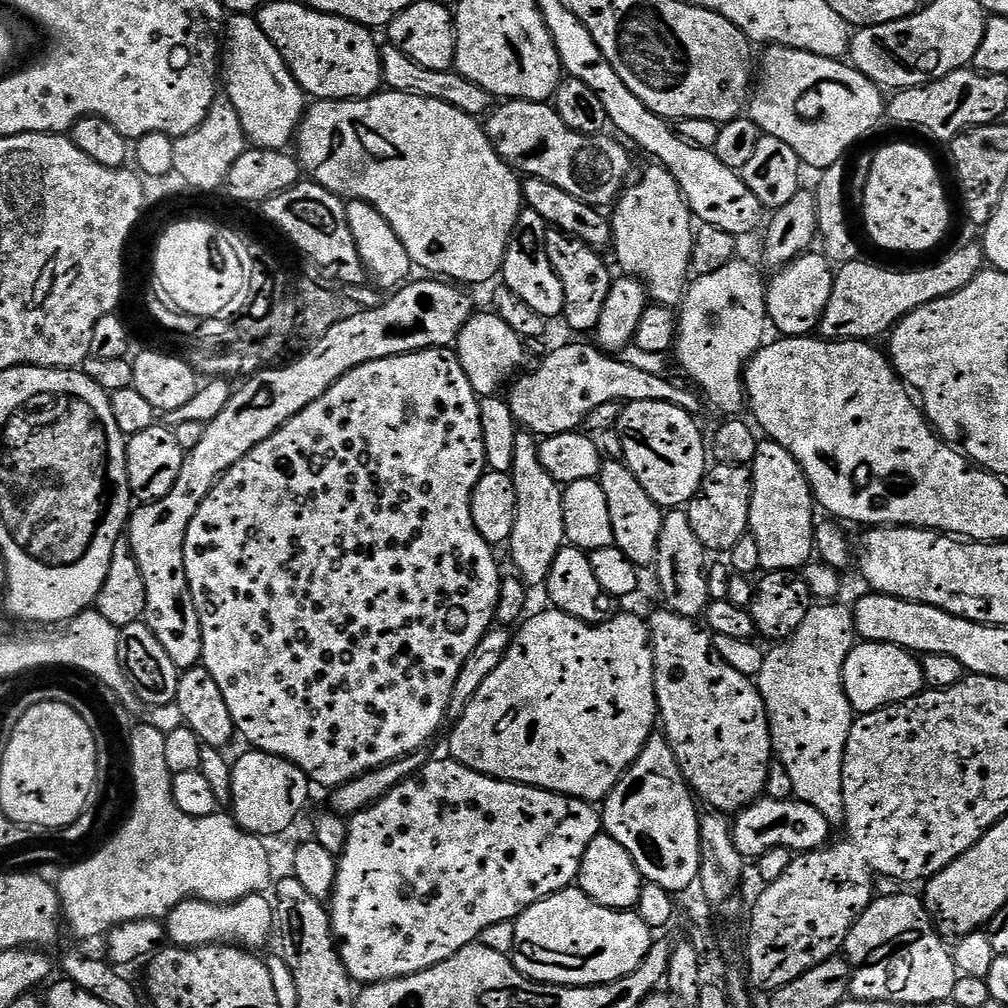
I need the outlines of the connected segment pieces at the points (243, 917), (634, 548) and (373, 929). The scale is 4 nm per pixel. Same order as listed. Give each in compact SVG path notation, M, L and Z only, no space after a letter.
M264 894L247 896L237 904L207 904L204 900L183 900L166 917L166 936L173 945L182 948L230 944L245 950L260 950L256 948L262 947L274 936L274 904Z
M605 459L601 463L598 479L602 491L606 493L606 506L610 509L610 526L614 526L614 547L622 550L622 554L626 554L626 558L630 558L637 569L644 570L647 564L648 567L655 565L665 509L659 508L654 498L650 498L650 494L642 490L642 482L634 478L623 459Z
M451 758L429 759L416 775L409 776L407 780L394 786L394 790L387 792L377 804L363 808L348 820L346 846L343 852L339 853L336 865L336 889L332 892L330 915L336 947L340 949L342 962L353 981L357 985L367 986L397 980L403 976L413 976L422 970L438 966L438 962L446 962L446 958L458 954L458 950L462 950L467 944L477 943L482 930L487 930L498 922L515 921L516 917L539 900L569 887L579 877L582 854L586 854L586 846L590 846L590 842L594 842L594 838L602 832L601 813L592 808L595 807L586 800L576 800L572 796L559 796L556 792L547 792L541 788L483 776L482 773L470 770Z

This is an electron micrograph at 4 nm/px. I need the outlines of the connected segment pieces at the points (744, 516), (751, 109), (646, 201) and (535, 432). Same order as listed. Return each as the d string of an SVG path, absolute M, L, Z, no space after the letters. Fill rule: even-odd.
M716 464L705 473L700 489L686 506L686 511L690 526L709 553L729 553L738 539L747 535L752 494L751 469L745 465Z
M772 46L765 52L768 53L764 61L758 64L759 71L761 68L764 73L761 76L759 73L758 83L746 108L747 115L760 127L763 135L786 142L786 146L790 146L790 150L794 150L794 154L798 154L798 158L807 167L809 164L815 170L823 170L831 164L841 163L845 159L844 151L851 144L858 143L879 122L880 116L882 120L885 115L886 100L880 97L881 89L873 80L852 67L851 63L843 59L831 60L797 48Z
M655 167L646 169L644 177L637 184L629 183L621 191L614 205L616 213L611 213L610 216L611 247L616 248L616 260L620 263L620 272L625 277L636 277L637 280L643 281L643 286L647 288L647 295L655 303L676 306L683 301L690 283L694 217L692 211L688 209L688 203L676 179L664 167Z
M591 346L553 347L537 371L520 376L521 380L513 386L512 393L507 393L506 399L521 429L537 438L575 432L587 421L590 412L605 402L670 402L687 412L699 413L701 397L691 387L679 388L674 381L667 380L667 375L646 374L646 370L630 366L627 360Z

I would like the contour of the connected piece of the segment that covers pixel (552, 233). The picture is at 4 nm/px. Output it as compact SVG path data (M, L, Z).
M550 230L546 234L546 254L550 254L550 262L566 294L563 323L568 323L576 332L595 333L607 294L614 281L614 273L612 274L607 262L600 257L603 255L586 242L574 238L570 233L555 230Z

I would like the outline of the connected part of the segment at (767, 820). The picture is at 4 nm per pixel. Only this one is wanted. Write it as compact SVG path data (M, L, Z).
M793 798L791 800L755 800L749 808L735 813L732 820L734 846L746 858L759 858L775 848L787 848L793 854L815 852L829 843L830 825L822 813L806 802Z

